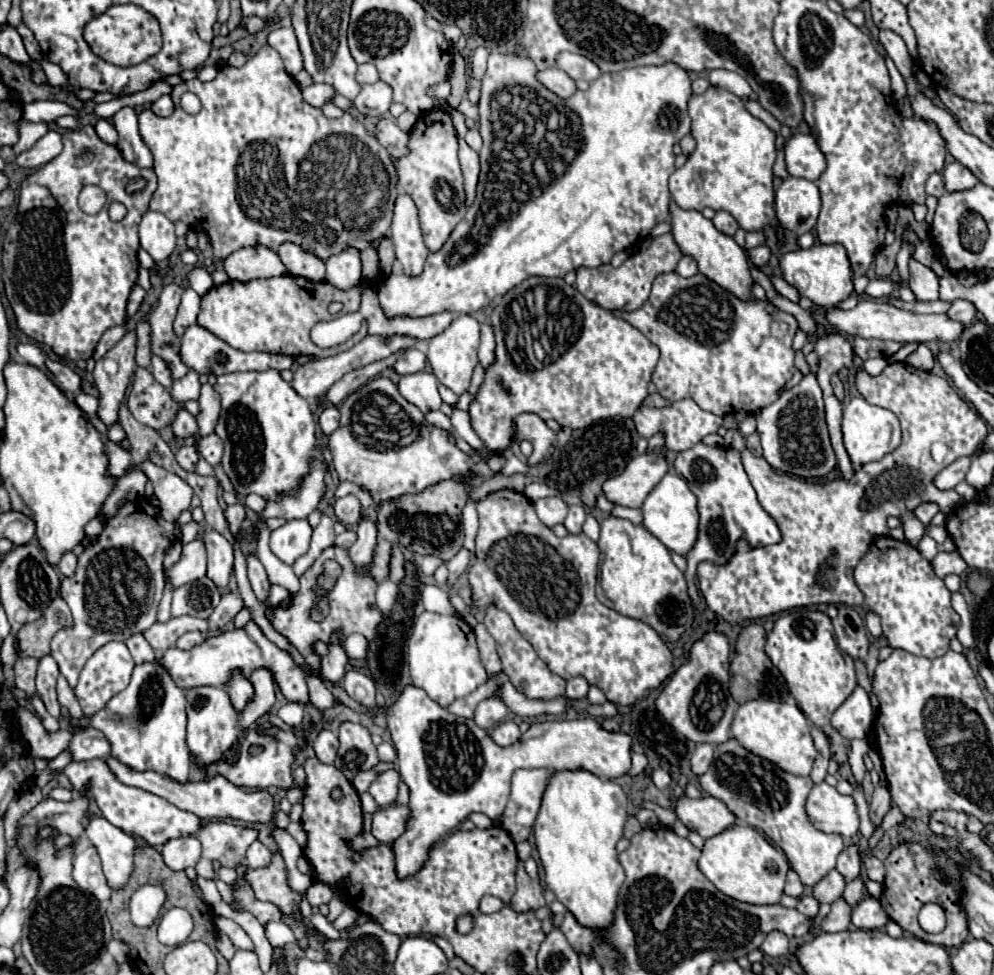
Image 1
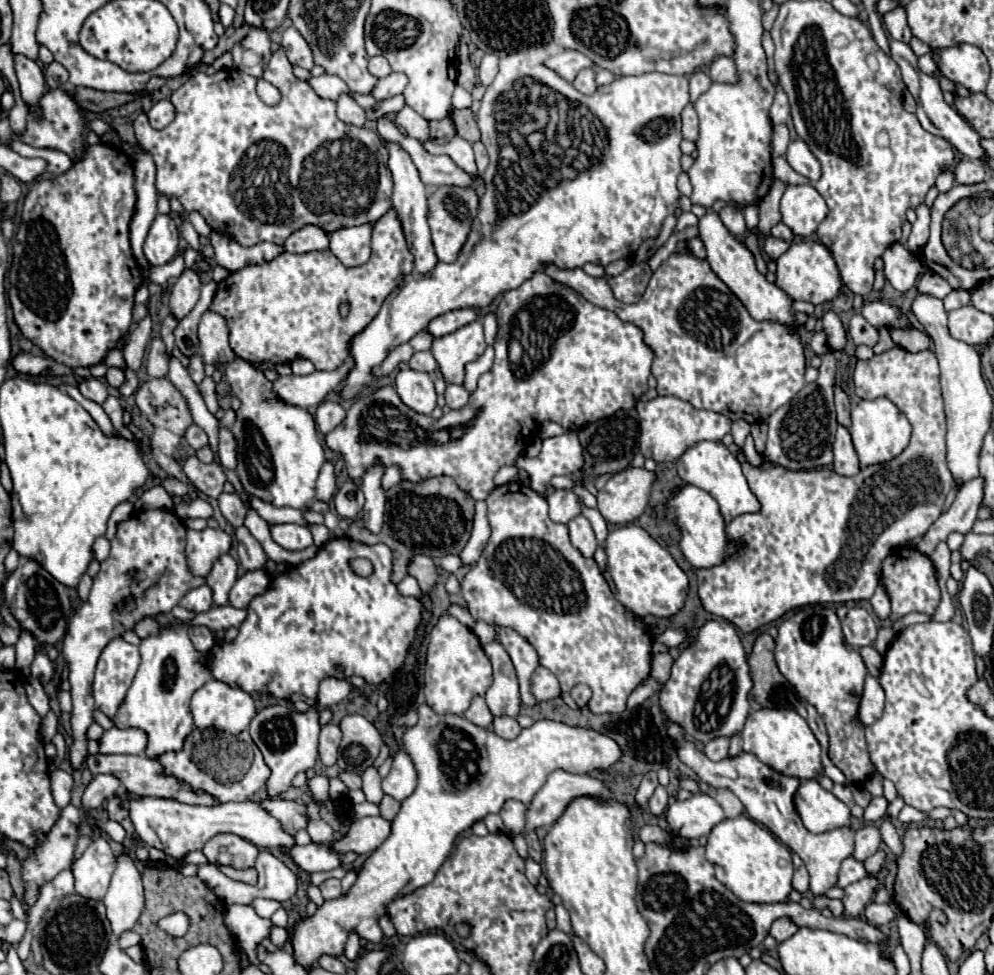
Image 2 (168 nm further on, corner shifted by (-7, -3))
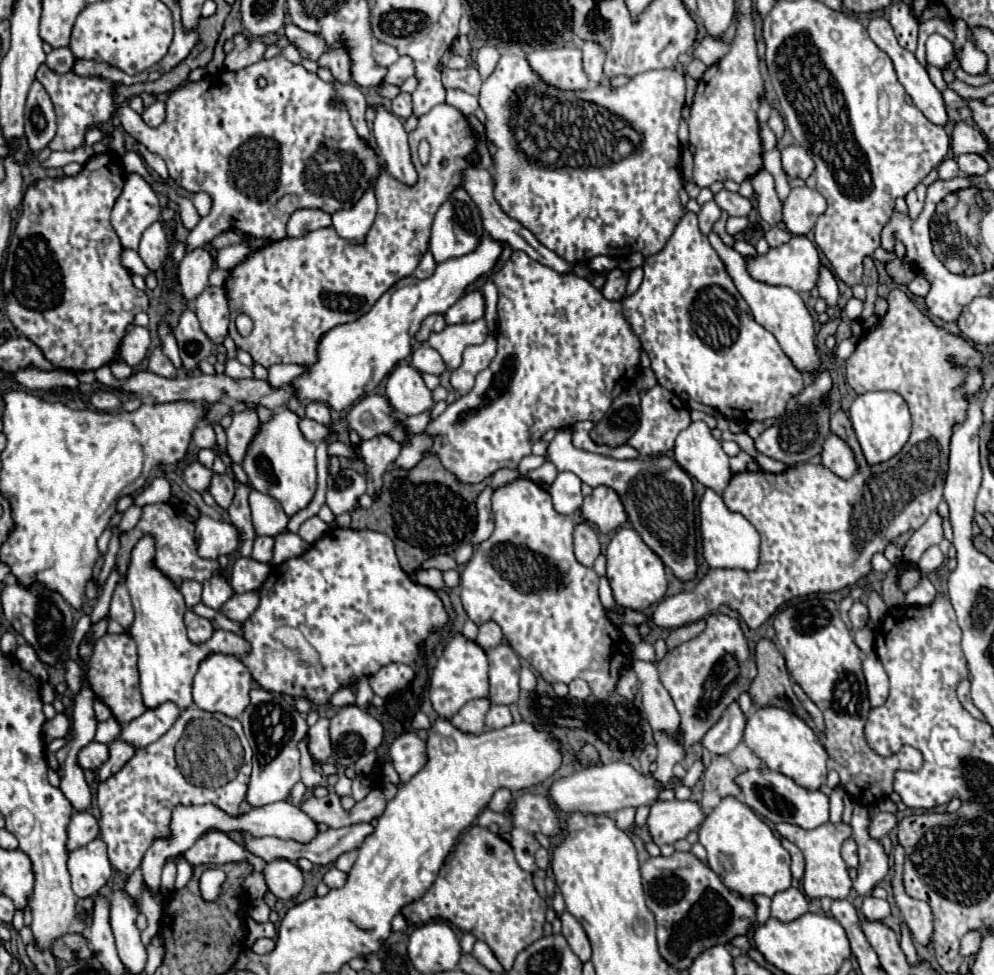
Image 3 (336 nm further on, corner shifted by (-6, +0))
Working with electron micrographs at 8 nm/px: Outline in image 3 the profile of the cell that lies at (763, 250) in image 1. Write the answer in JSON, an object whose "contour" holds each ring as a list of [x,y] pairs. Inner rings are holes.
{"contour":[[[771,226],[771,228],[767,228],[767,230],[765,230],[765,238],[767,238],[769,246],[773,248],[773,246],[781,246],[781,244],[789,242],[791,232],[787,232],[787,230],[779,228],[779,226]]]}

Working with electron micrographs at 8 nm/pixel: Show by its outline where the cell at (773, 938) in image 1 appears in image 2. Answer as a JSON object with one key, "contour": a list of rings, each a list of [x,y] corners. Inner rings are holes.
{"contour":[[[778,919],[778,921],[774,921],[770,935],[776,939],[776,943],[782,943],[782,941],[790,939],[796,931],[798,931],[798,927],[790,919]]]}

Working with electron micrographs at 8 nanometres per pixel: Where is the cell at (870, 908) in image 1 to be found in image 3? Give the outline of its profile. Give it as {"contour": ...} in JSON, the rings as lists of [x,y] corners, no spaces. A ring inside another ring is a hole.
{"contour":[[[865,896],[863,904],[861,904],[861,914],[865,920],[869,922],[881,922],[883,918],[889,916],[889,902],[883,898],[873,898],[873,896]]]}

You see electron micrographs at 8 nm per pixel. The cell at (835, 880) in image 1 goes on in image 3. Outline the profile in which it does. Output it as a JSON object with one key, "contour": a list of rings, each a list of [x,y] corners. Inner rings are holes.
{"contour":[[[847,838],[847,840],[843,842],[841,856],[843,856],[843,860],[847,862],[847,866],[849,866],[849,868],[857,866],[857,844],[853,842],[853,838]]]}

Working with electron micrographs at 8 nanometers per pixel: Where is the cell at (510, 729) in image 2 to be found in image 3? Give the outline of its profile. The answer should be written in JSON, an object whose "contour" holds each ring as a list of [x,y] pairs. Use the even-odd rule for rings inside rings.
{"contour":[[[491,704],[489,712],[485,716],[485,724],[487,724],[487,728],[503,728],[503,726],[513,724],[513,716],[511,716],[511,712],[509,712],[507,706]]]}

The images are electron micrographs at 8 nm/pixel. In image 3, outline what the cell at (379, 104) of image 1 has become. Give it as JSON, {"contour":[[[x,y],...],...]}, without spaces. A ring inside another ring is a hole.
{"contour":[[[401,56],[393,66],[389,66],[389,72],[385,76],[387,84],[395,84],[401,86],[411,74],[415,74],[415,64],[409,56]]]}

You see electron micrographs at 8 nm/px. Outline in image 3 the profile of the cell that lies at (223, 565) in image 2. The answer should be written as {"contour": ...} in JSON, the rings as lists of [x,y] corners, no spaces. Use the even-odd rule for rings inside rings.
{"contour":[[[213,576],[207,582],[203,582],[203,598],[201,602],[213,610],[221,610],[221,606],[233,596],[233,588],[227,578]]]}

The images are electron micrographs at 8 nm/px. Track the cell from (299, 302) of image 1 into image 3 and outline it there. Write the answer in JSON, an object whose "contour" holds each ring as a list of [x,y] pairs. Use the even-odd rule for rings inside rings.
{"contour":[[[439,104],[427,114],[419,118],[419,126],[409,132],[409,150],[411,160],[417,170],[417,182],[407,186],[383,168],[375,182],[375,194],[381,196],[381,212],[377,214],[371,230],[365,236],[363,244],[351,244],[349,240],[341,238],[335,228],[319,228],[301,238],[283,238],[271,244],[261,246],[251,256],[247,256],[239,266],[231,270],[229,282],[225,282],[225,290],[229,296],[229,310],[231,310],[231,324],[229,336],[233,338],[235,346],[249,352],[255,362],[269,368],[273,364],[313,364],[317,360],[317,342],[325,330],[333,326],[353,322],[367,314],[371,306],[399,280],[411,276],[417,268],[421,256],[429,250],[429,236],[433,216],[439,206],[451,196],[451,192],[463,184],[463,172],[471,168],[477,160],[477,136],[469,126],[467,118],[449,104]],[[421,140],[431,140],[431,160],[429,164],[421,164],[417,156],[417,144]],[[447,160],[447,166],[441,164]],[[237,314],[247,314],[253,320],[253,332],[249,336],[241,336],[235,328]]]}

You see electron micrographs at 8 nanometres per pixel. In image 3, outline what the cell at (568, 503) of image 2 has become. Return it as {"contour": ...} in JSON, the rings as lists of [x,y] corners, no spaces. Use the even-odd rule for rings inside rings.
{"contour":[[[559,472],[555,482],[549,490],[553,498],[553,506],[559,514],[573,514],[581,508],[583,494],[581,494],[581,480],[571,472]]]}

